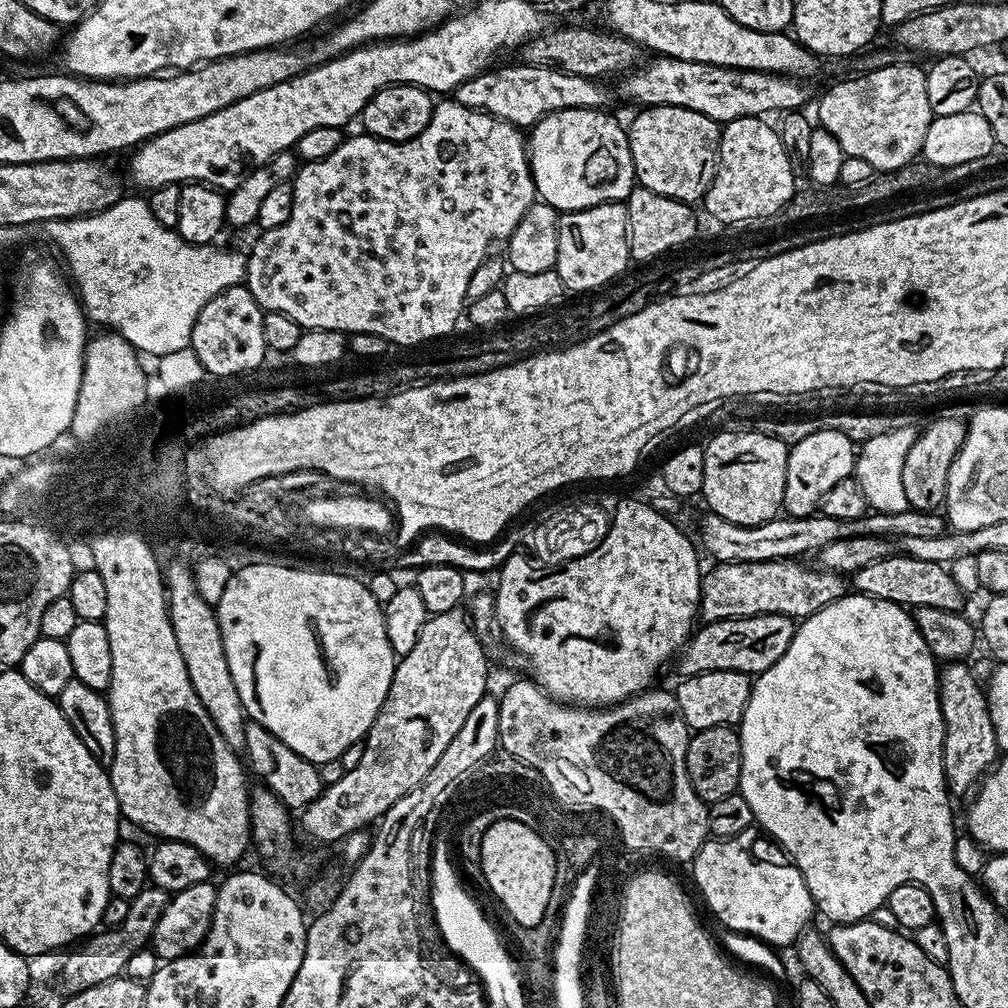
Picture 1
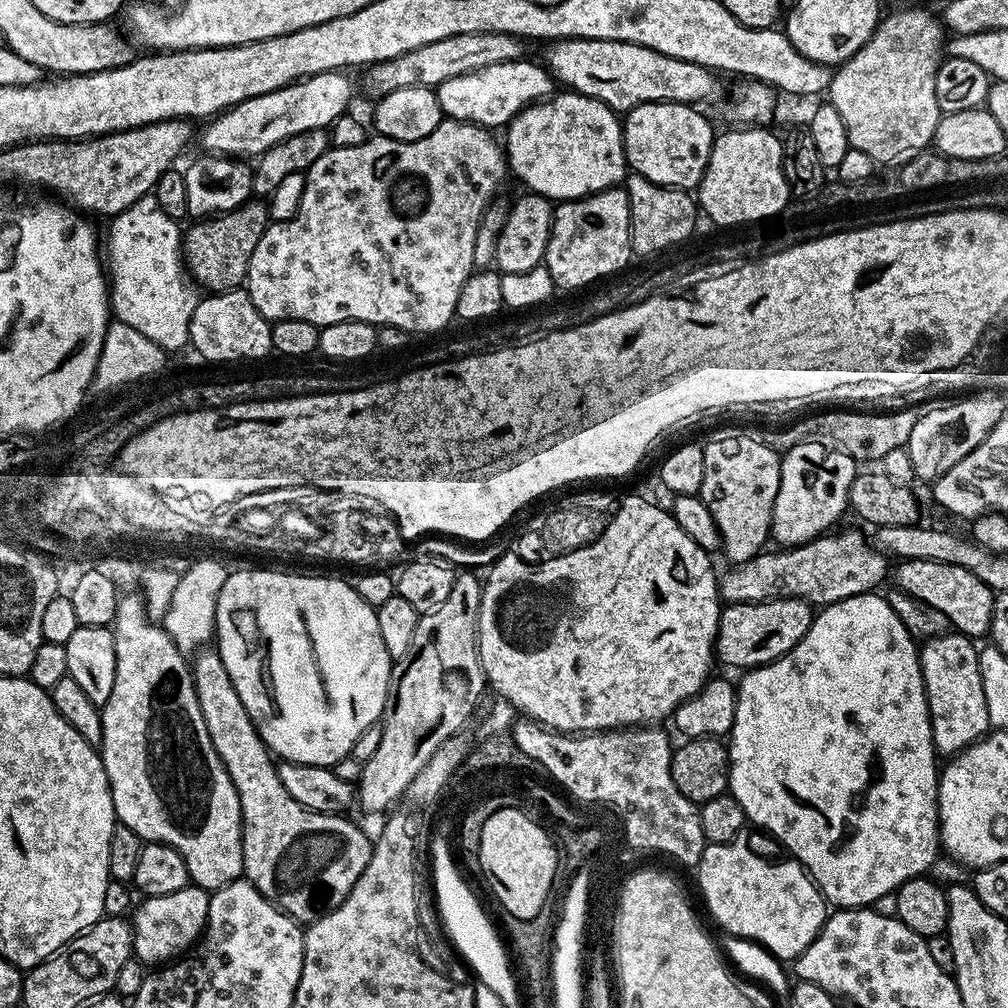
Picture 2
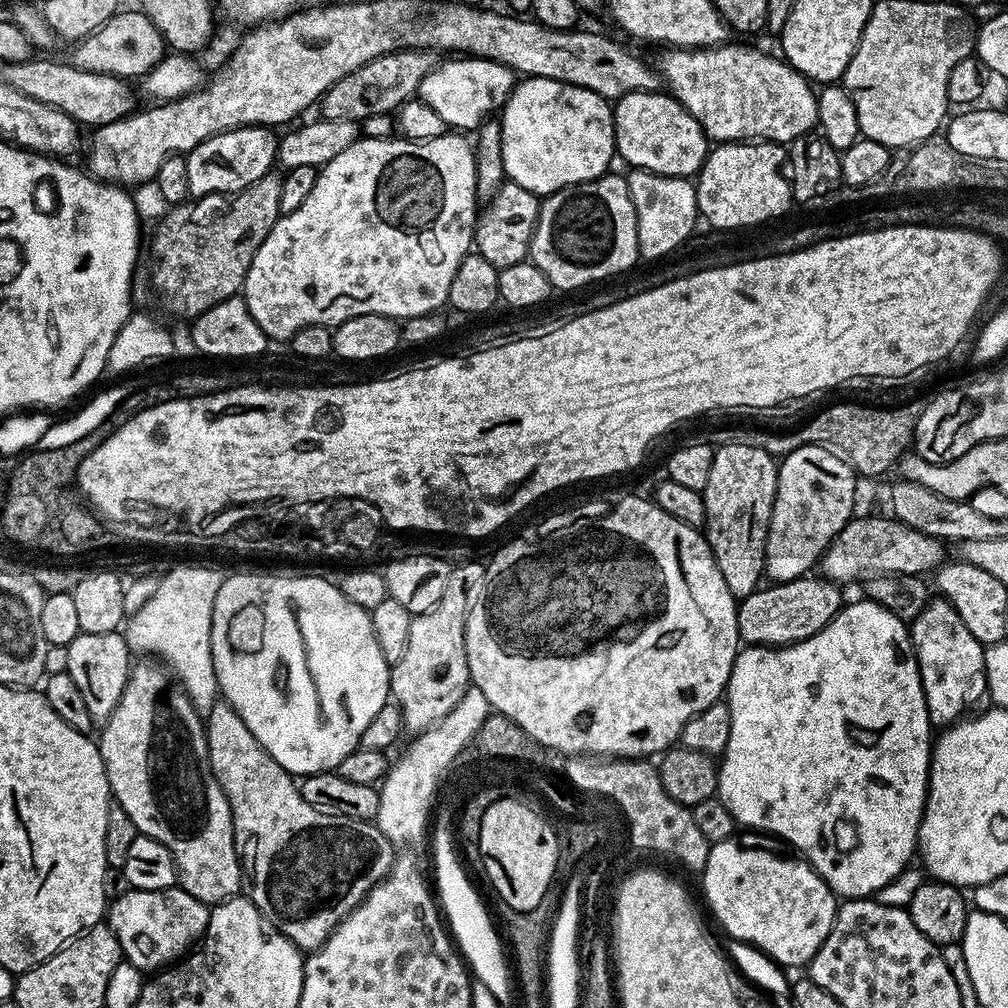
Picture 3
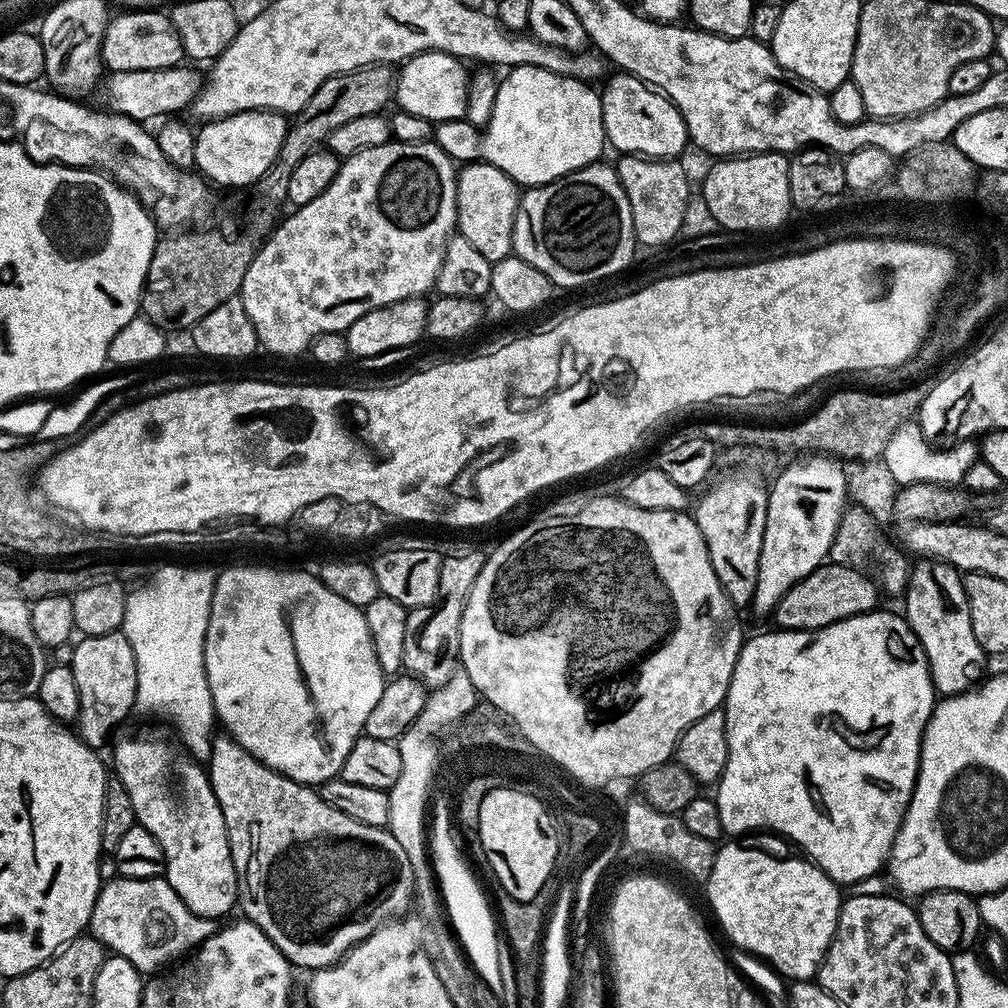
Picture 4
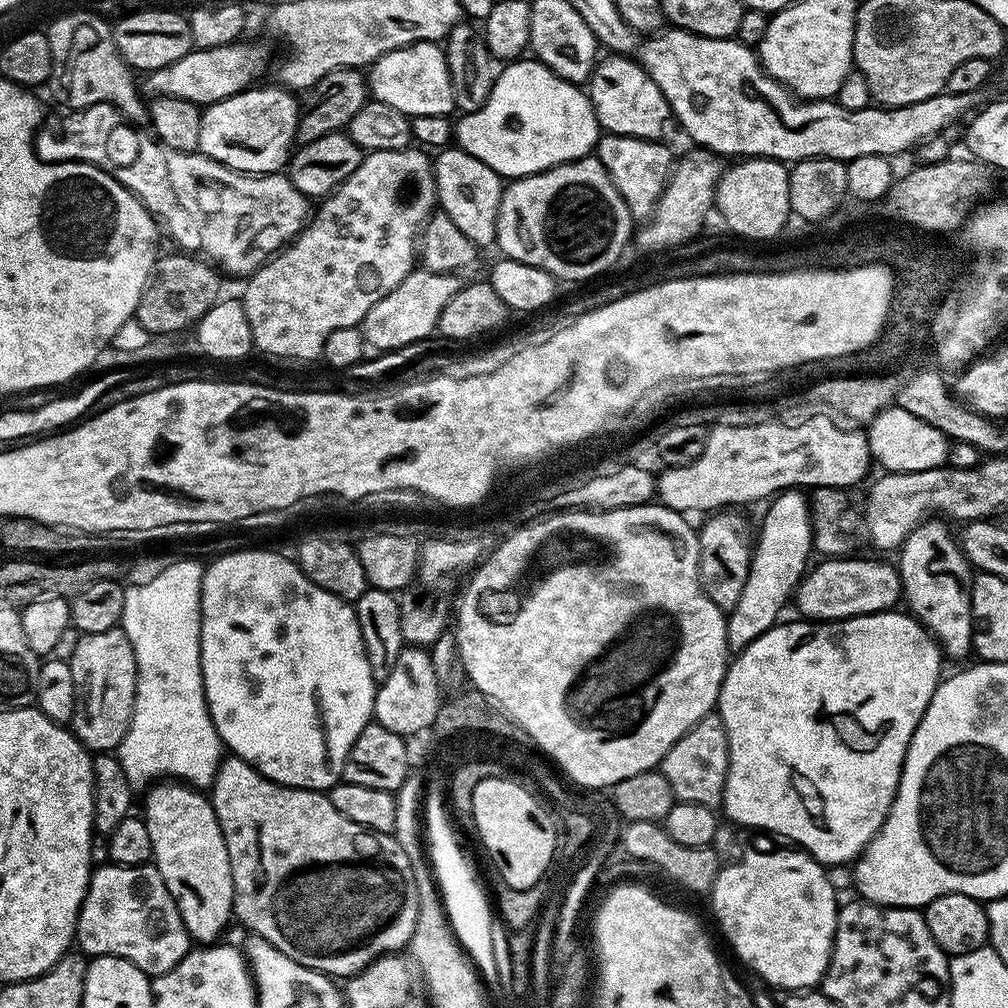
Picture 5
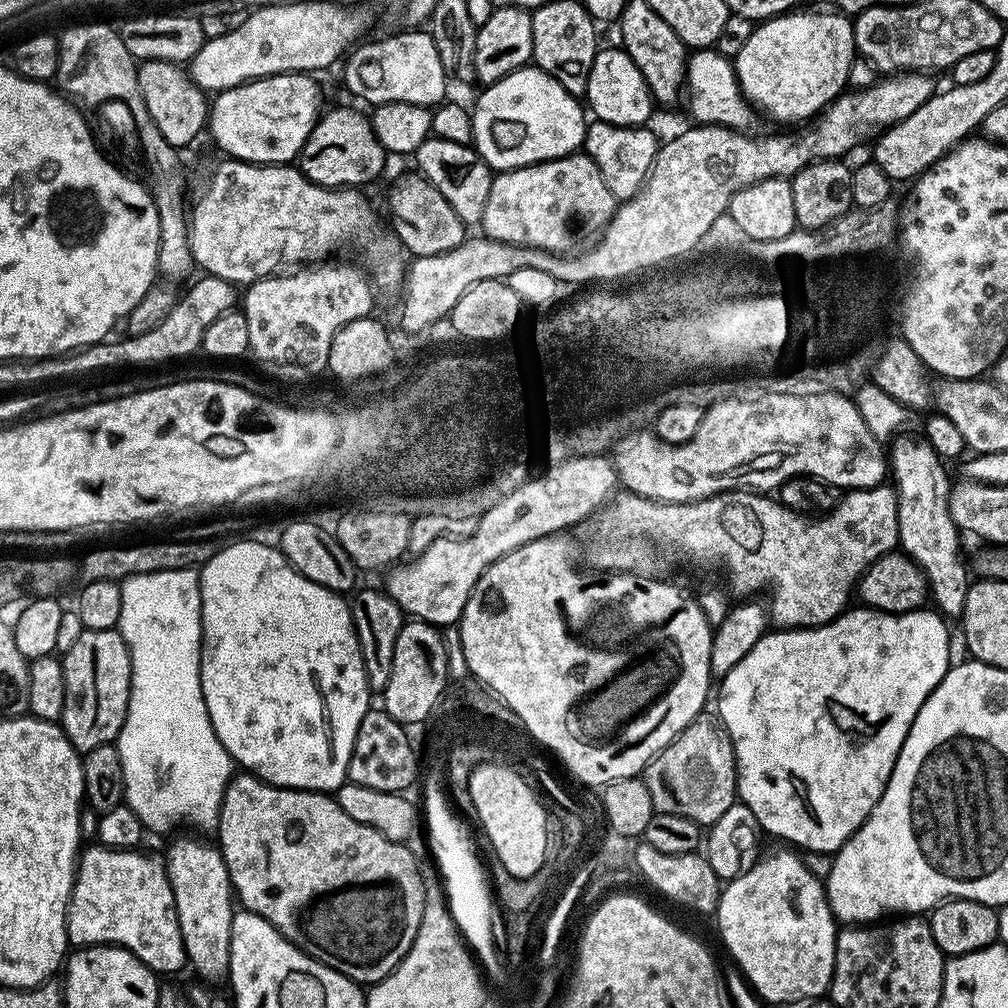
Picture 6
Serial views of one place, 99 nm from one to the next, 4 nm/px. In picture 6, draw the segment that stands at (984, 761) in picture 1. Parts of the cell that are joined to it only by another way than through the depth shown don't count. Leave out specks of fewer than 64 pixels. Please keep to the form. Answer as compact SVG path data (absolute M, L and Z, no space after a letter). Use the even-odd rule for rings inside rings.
M900 434L891 441L890 476L896 479L896 521L898 530L896 539L899 551L909 556L928 579L930 600L945 617L963 617L966 606L966 590L970 583L970 568L964 565L964 556L960 553L962 533L956 527L954 518L950 518L948 493L950 479L945 461L925 440L923 435L904 436Z

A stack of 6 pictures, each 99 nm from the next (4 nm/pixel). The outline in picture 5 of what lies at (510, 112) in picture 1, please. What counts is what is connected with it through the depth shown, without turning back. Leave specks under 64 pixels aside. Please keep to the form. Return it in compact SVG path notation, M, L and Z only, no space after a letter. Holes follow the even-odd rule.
M418 42L390 50L390 54L382 54L382 58L378 58L367 69L366 79L371 99L394 106L394 110L402 110L402 114L409 118L422 114L451 117L456 108L444 49L436 42Z

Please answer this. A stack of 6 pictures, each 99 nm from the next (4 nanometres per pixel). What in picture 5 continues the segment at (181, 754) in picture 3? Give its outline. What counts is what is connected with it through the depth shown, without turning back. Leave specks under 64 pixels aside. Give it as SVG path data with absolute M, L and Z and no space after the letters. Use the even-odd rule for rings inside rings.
M156 782L147 789L148 797L144 800L142 819L146 830L150 830L150 846L152 860L158 874L162 874L162 882L166 882L166 890L170 890L170 898L178 906L178 914L186 926L189 937L197 945L208 946L219 941L228 924L233 919L232 899L234 886L230 874L230 854L226 850L226 842L222 830L218 826L218 818L212 809L211 799L203 791L197 790L183 782Z

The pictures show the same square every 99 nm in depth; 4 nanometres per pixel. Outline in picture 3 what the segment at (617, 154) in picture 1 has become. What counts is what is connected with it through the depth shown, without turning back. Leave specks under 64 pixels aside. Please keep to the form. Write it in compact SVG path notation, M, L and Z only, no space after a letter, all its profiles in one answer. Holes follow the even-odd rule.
M523 77L513 87L499 117L502 126L502 162L505 177L511 183L543 198L552 192L590 182L605 175L611 169L608 167L612 164L612 156L614 160L617 155L612 109L613 105L603 96L594 94L594 90L558 82L554 78Z

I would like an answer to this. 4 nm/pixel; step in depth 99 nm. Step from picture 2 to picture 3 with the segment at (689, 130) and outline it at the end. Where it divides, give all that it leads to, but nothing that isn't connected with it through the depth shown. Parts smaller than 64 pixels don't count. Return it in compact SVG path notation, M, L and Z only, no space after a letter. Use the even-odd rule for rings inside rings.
M657 90L654 92L631 92L615 101L612 109L614 118L614 134L616 135L616 151L619 159L632 164L633 169L641 168L663 176L683 176L692 178L699 173L710 151L710 141L704 135L702 126L686 111L670 94Z

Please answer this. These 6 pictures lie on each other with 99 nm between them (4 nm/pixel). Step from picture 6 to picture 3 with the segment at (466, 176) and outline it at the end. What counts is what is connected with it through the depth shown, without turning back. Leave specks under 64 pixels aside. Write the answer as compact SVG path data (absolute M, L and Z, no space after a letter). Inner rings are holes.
M505 182L498 194L494 194L494 198L483 205L476 221L474 248L478 255L486 258L486 262L490 262L490 266L497 270L525 263L532 250L532 235L538 222L540 201L541 197L535 196L530 190Z

